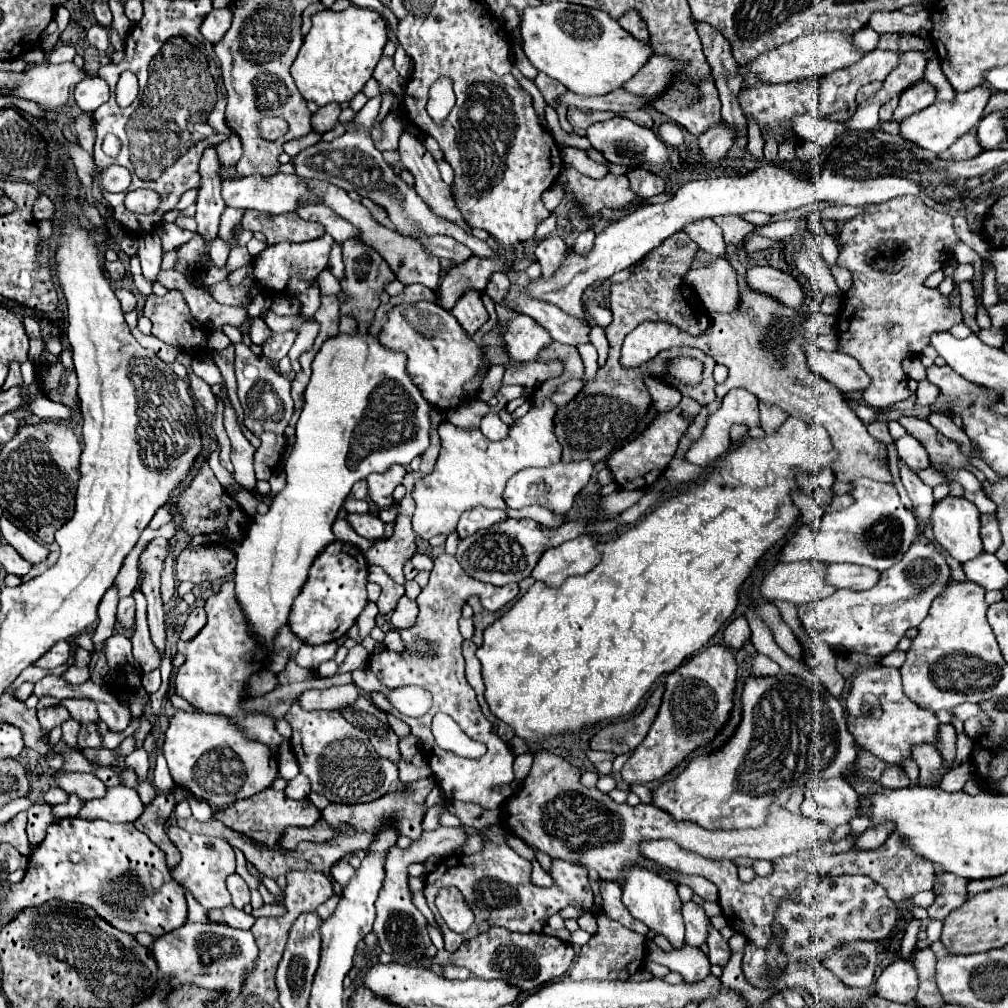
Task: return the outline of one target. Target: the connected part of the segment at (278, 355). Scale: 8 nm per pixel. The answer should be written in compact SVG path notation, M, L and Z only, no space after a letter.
M290 329L286 333L272 333L264 343L262 343L262 353L264 357L268 357L270 361L280 361L282 357L288 355L294 339L298 335L298 329Z

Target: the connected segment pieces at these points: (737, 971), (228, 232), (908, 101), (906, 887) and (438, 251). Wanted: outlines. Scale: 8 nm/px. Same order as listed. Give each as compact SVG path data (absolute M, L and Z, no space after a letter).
M732 951L730 961L724 965L724 973L722 973L720 979L722 979L722 983L726 983L728 987L740 989L742 995L750 997L752 985L748 985L748 981L744 979L744 973L742 973L742 953L740 953L740 951Z
M226 207L224 213L222 213L222 221L220 221L220 237L226 241L226 243L232 243L232 231L240 225L240 219L242 219L242 209L232 209L232 207Z
M918 81L918 83L920 85L912 85L910 89L906 89L906 93L900 95L900 103L898 103L894 117L892 117L896 123L926 109L936 99L936 89L928 81Z
M892 833L878 849L850 849L844 853L844 873L858 873L858 875L870 875L874 877L882 887L888 889L888 897L895 903L902 899L910 899L920 891L930 891L934 881L934 867L930 861L926 861L922 855L908 849L902 841L902 837Z
M422 235L422 241L430 249L430 253L444 257L444 259L452 259L454 263L464 263L464 261L468 261L470 255L474 255L468 247L454 241L452 237L444 237L444 235L426 237L426 235Z

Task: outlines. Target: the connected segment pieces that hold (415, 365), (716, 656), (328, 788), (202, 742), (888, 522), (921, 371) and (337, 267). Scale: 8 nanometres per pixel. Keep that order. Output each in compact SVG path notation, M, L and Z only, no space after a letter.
M430 301L404 303L388 311L388 321L378 333L382 347L390 351L406 353L406 371L410 379L420 389L422 397L436 405L438 409L456 407L462 399L462 385L482 365L482 353L478 353L476 343L466 337L466 331L458 325L456 317Z
M712 645L670 673L666 677L666 691L662 695L660 711L650 727L646 741L642 741L642 745L622 767L622 779L626 783L650 783L662 779L674 771L674 767L678 767L692 751L712 743L726 725L734 707L736 669L738 665L732 657L732 651L720 645Z
M294 705L284 719L292 727L292 751L300 773L312 781L312 791L324 795L332 803L368 803L380 799L398 781L398 765L380 757L368 737L350 725L338 711L302 711Z
M176 711L164 735L166 739L162 751L174 783L210 805L222 807L240 799L248 799L268 789L278 775L272 749L258 741L246 741L242 733L238 733L234 725L228 725L224 717Z
M866 477L852 481L854 491L850 493L856 503L844 511L838 513L826 513L822 517L822 523L816 525L802 525L796 535L790 539L786 549L782 551L782 561L792 563L792 561L804 561L804 559L818 559L822 563L856 563L856 565L866 565L878 571L886 571L898 561L902 561L904 553L910 549L916 533L916 517L902 505L900 495L894 485L870 481Z
M905 359L902 361L902 369L904 369L904 371L908 373L908 377L914 379L914 381L926 379L926 369L924 369L924 365L922 365L918 359Z
M334 242L332 245L328 267L336 279L342 279L344 263L342 260L341 245L339 243Z

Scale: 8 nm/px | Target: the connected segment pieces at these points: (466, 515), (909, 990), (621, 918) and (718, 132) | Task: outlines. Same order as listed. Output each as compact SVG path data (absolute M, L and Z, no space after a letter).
M474 507L470 511L464 511L458 523L458 535L460 539L470 537L472 533L476 533L478 529L490 527L498 521L506 519L506 513L502 513L500 509L486 509L486 507Z
M912 957L890 963L876 981L876 995L894 1003L912 1003L918 991L918 975Z
M600 881L600 893L602 893L602 899L604 899L604 915L622 923L624 927L640 933L640 935L646 935L650 929L646 925L642 925L638 919L634 919L630 915L630 911L624 907L622 903L622 889L612 883L612 881Z
M724 123L714 125L714 129L698 137L698 147L706 163L718 163L732 147L732 143L734 143L734 129L724 127Z

